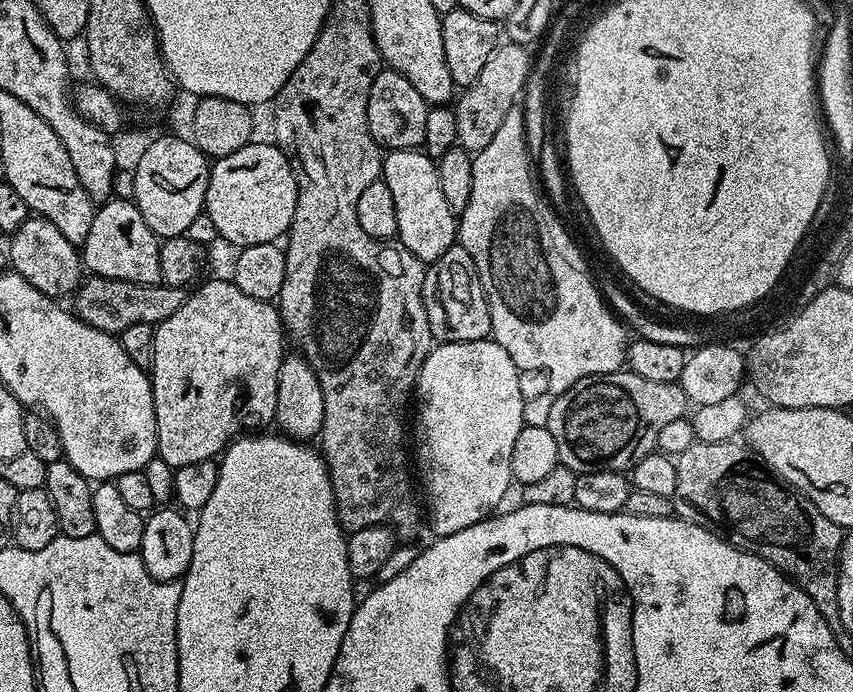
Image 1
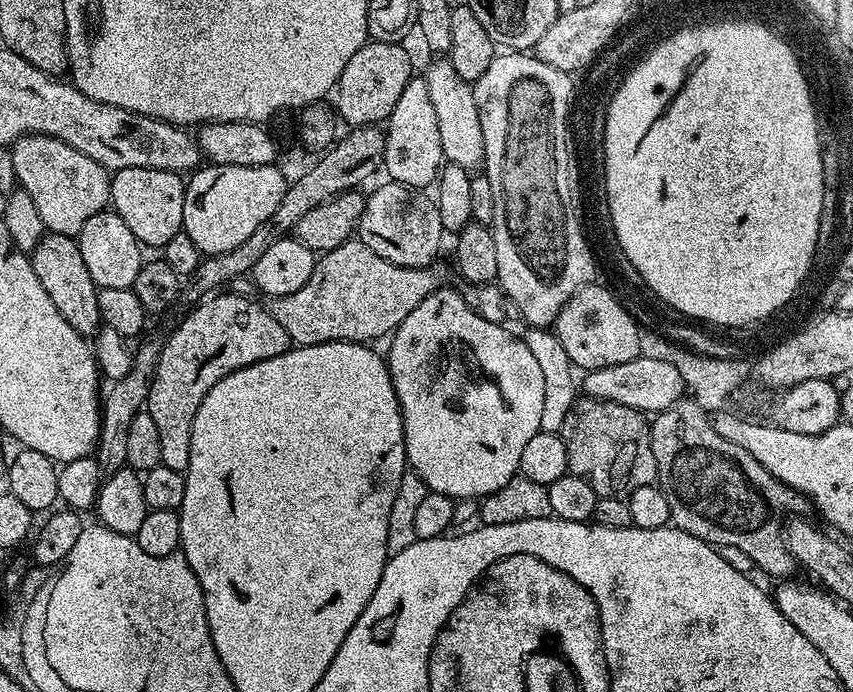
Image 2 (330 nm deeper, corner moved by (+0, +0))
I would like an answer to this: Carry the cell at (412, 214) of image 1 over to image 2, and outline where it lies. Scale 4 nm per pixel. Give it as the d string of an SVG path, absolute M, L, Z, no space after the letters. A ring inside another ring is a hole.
M414 78L406 90L402 90L398 103L387 118L383 171L388 171L389 181L424 190L428 183L429 187L439 177L444 163L442 141L438 139L438 118L434 114L434 105L430 102L430 90L426 90L424 79Z

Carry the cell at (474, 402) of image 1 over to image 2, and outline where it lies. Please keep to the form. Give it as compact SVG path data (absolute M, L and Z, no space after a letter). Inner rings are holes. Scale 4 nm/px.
M441 286L434 289L426 298L422 298L422 302L418 302L418 306L414 306L414 310L410 310L406 318L402 318L402 322L387 341L389 342L388 352L386 351L388 373L392 379L394 394L400 403L408 468L416 471L417 478L425 484L423 487L427 491L446 494L451 500L458 501L480 500L494 494L494 490L502 490L502 486L506 486L506 482L513 480L519 473L522 450L526 447L526 442L530 442L530 438L534 438L534 434L540 431L542 386L544 385L542 370L538 366L538 361L534 359L534 354L530 354L530 350L525 346L523 339L519 335L511 336L506 329L504 324L486 322L486 318L479 316L464 300L463 291L456 289L455 292L452 288Z

